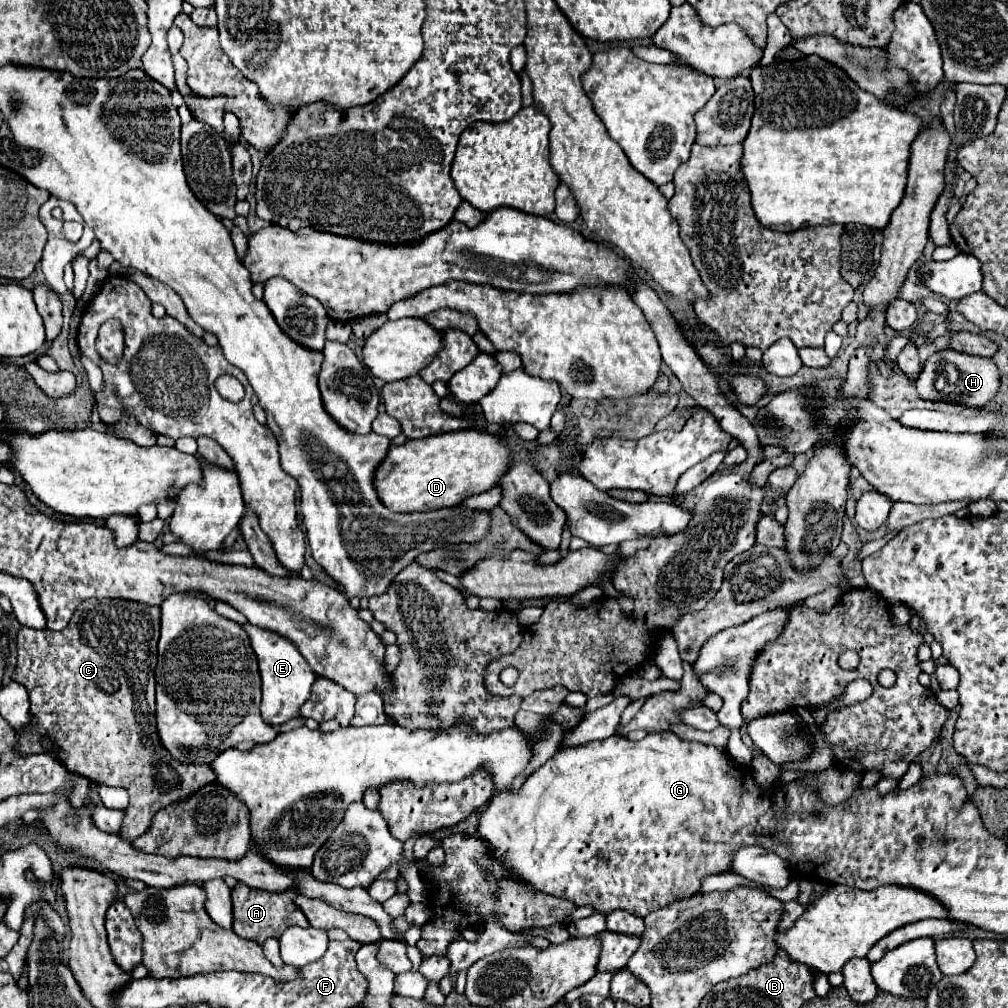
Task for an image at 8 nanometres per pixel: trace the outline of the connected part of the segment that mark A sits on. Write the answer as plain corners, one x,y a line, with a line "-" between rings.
238,884
232,890
232,906
234,906
234,910
232,910
234,912
232,930
244,940
254,940
258,944
264,944
264,940
278,938
290,926
302,926
302,928
310,926
306,916
294,906
294,898
296,898
294,890
272,894
272,892
266,892
266,890
248,888
246,884

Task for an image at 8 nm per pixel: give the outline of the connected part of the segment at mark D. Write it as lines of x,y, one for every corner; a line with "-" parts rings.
460,430
460,432
448,432
448,434
436,434
420,440
406,440
404,444
396,446
390,444
386,458
380,462
380,466
374,472
374,488
378,492
378,498
384,502
386,508
394,512
428,512
428,510
440,510
440,508
452,508
458,506
462,500
474,494
482,494
496,486
496,482
504,476
510,464
510,452
508,446
502,442
502,438
480,432
480,430

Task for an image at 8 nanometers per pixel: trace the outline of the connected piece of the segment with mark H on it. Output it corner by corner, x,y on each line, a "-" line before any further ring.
942,350
930,356
924,364
920,378
916,380
916,390
922,400
950,402
970,408
986,406
998,394
998,386
1000,386
1000,372
990,358
974,358
958,354
954,350

